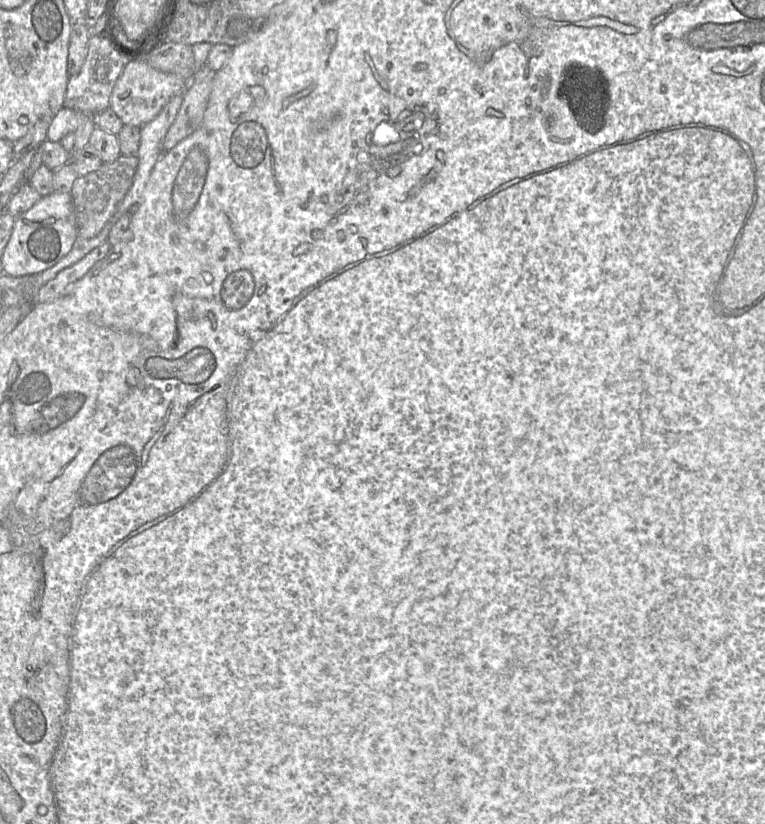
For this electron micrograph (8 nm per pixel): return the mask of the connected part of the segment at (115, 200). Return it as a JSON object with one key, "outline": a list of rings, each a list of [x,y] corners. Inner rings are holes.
{"outline":[[[121,154],[115,161],[103,163],[97,170],[74,181],[70,194],[76,215],[77,237],[89,239],[101,231],[130,189],[137,167],[137,156]]]}

